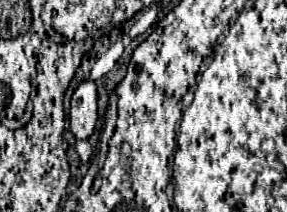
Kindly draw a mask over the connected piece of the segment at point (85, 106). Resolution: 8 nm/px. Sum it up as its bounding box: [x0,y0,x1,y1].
[70,81,98,139]

